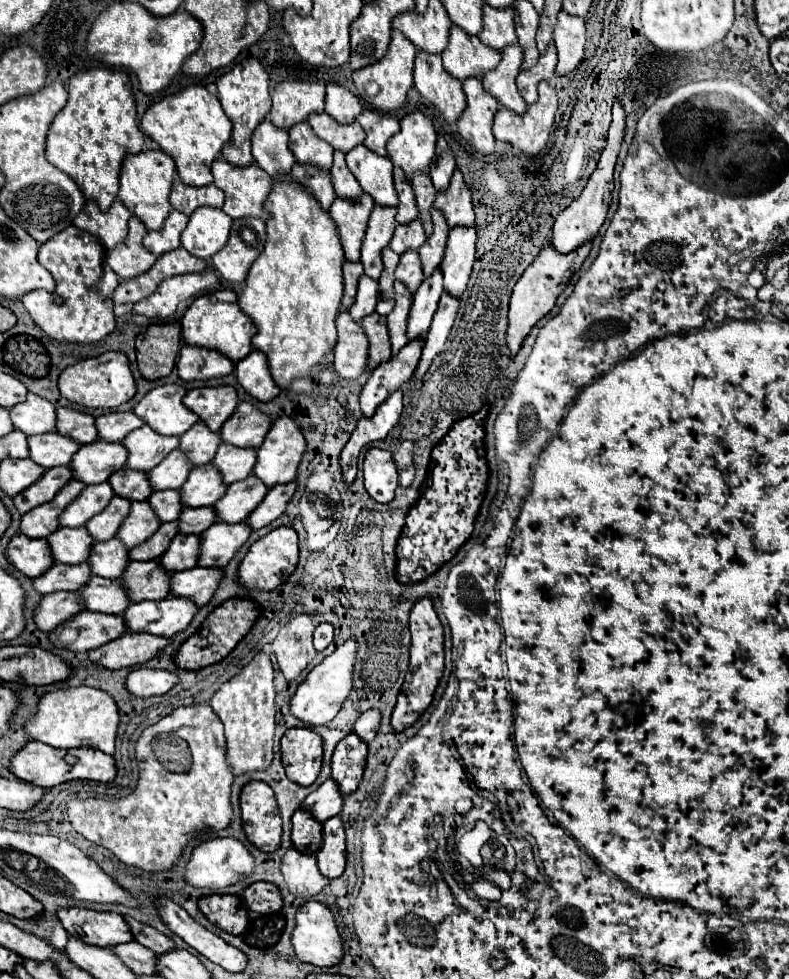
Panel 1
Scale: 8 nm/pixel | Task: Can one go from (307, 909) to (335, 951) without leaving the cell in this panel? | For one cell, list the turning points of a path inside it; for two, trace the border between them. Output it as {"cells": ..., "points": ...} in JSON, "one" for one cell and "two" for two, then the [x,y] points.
{"cells":"one","points":[[323,928]]}

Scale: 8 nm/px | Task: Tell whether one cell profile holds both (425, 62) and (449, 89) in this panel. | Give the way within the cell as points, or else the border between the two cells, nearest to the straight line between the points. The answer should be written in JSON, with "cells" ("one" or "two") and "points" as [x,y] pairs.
{"cells":"one","points":[[431,81]]}

